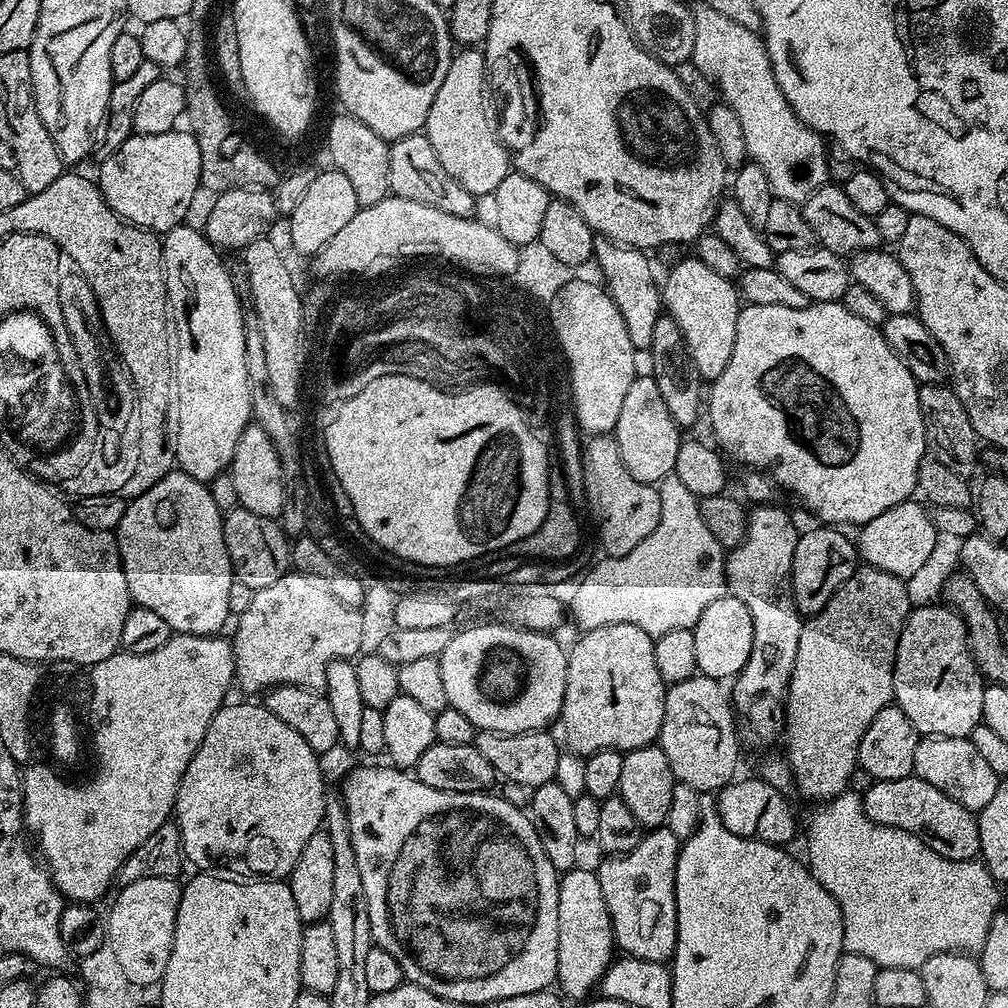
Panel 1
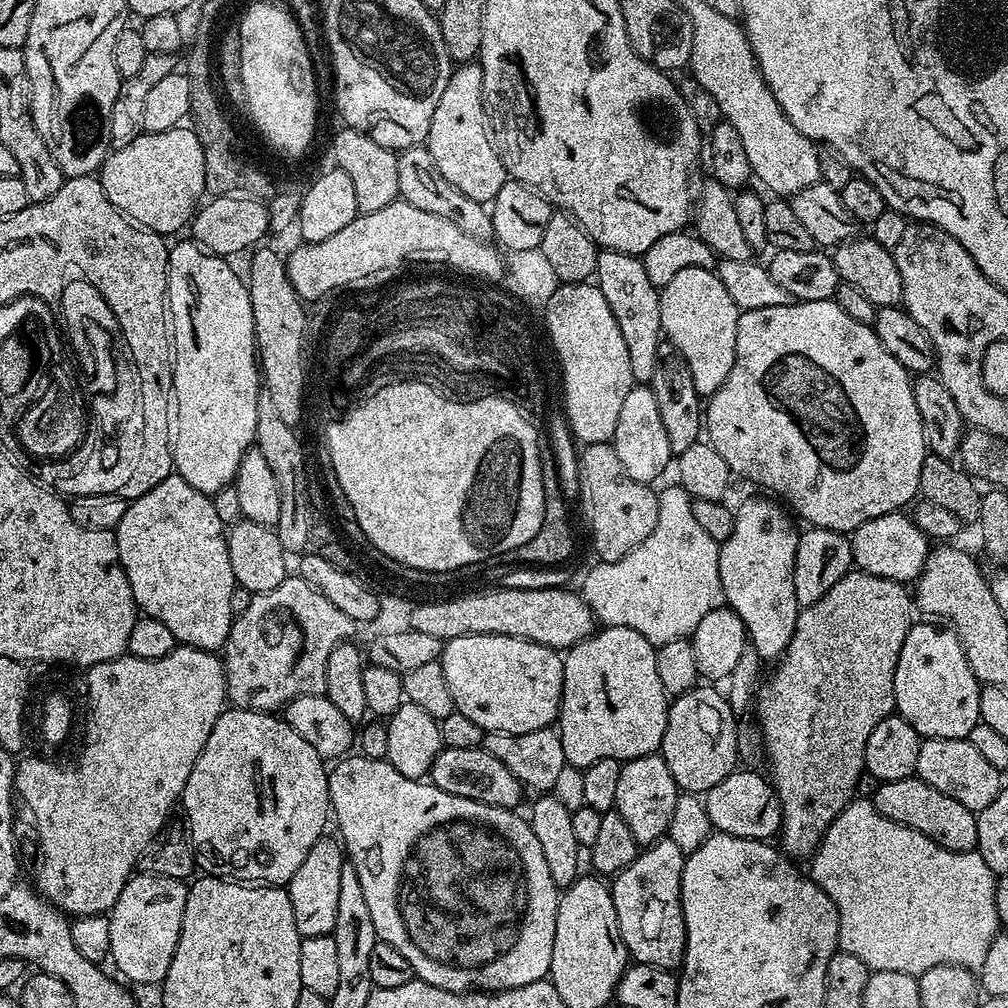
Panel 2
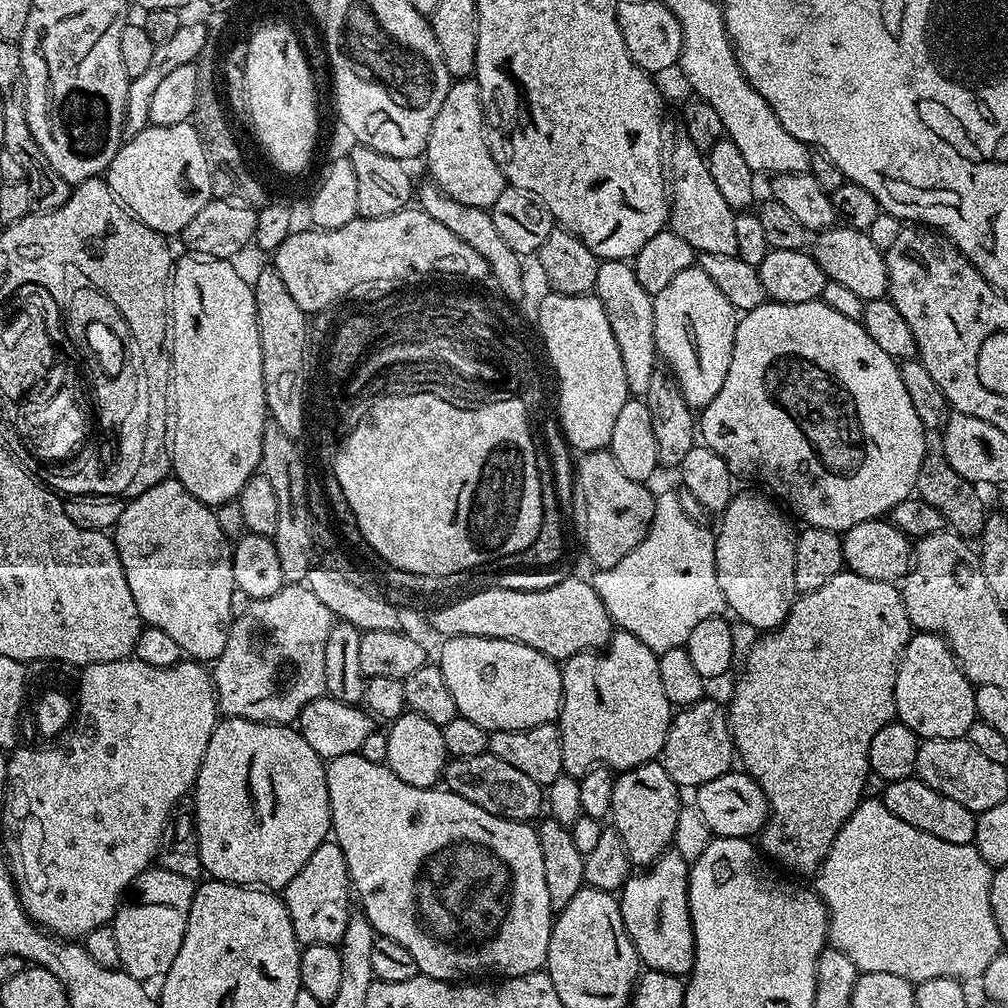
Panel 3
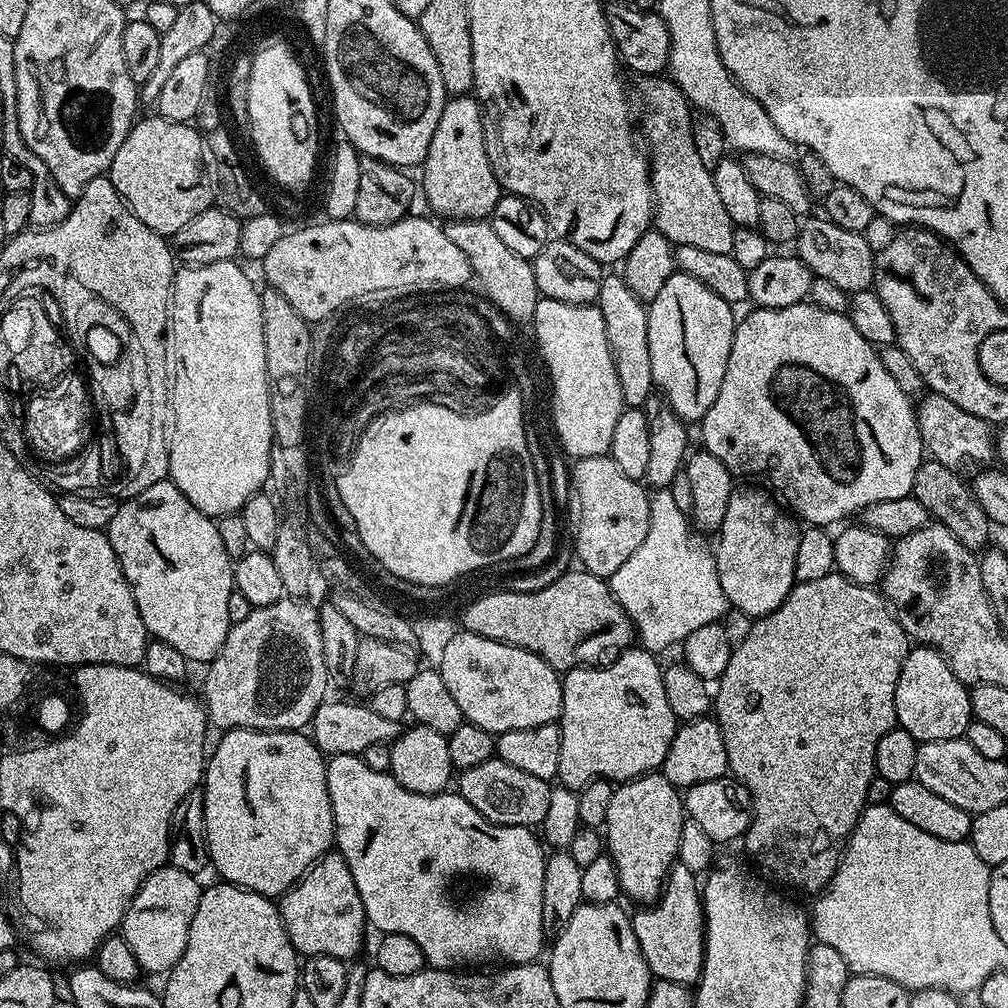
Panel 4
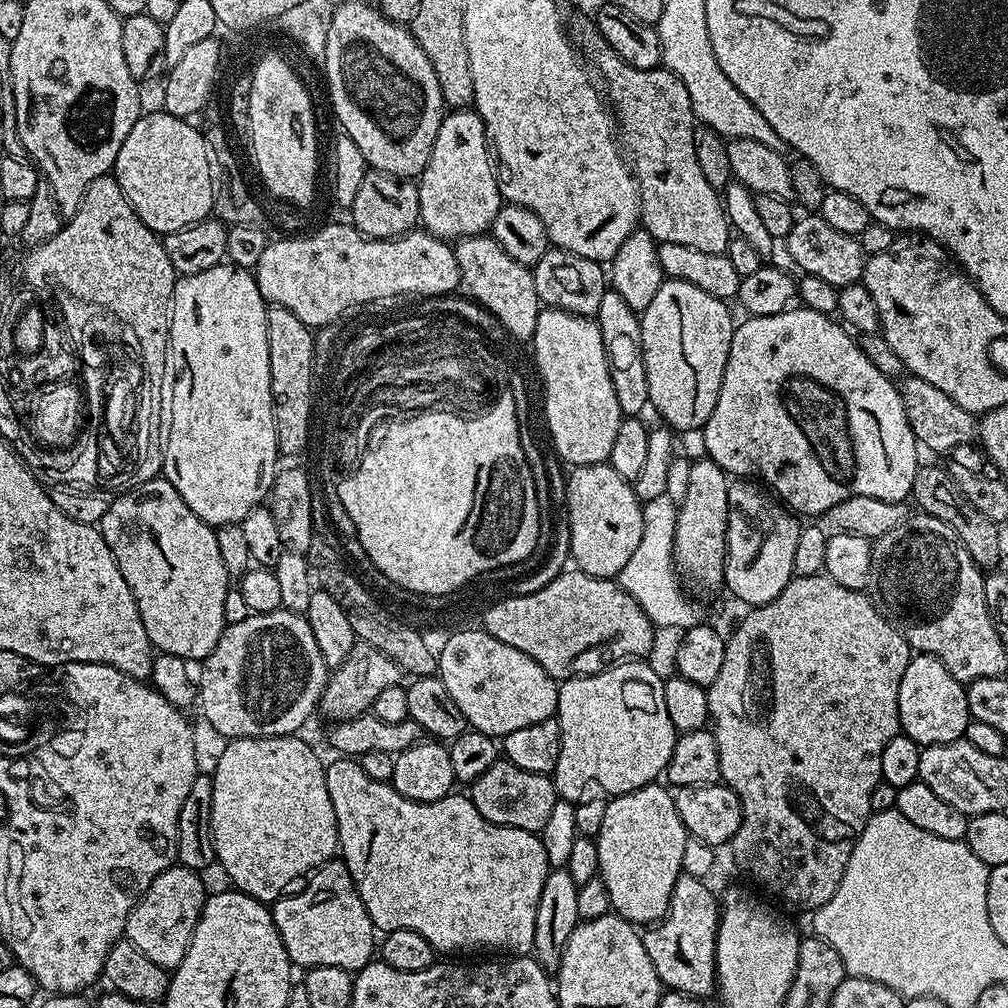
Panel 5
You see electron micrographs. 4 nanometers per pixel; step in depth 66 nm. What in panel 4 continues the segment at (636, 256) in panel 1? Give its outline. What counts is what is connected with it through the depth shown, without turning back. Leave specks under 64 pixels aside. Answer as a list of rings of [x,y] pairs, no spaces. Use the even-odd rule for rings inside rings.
[[[605,275],[600,287],[598,307],[602,322],[606,322],[606,342],[614,358],[614,370],[618,374],[618,386],[622,386],[622,398],[629,408],[643,408],[654,394],[650,370],[650,338],[648,337],[648,309],[626,286],[623,275]]]

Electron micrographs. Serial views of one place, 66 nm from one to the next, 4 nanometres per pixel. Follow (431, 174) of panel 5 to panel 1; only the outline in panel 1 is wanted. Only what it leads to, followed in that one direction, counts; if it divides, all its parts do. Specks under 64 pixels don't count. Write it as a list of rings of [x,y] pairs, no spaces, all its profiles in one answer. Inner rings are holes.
[[[461,47],[452,57],[447,80],[442,82],[438,94],[434,94],[434,106],[430,106],[430,114],[422,129],[450,178],[462,182],[466,190],[474,194],[495,193],[496,184],[502,182],[506,174],[504,145],[498,142],[497,129],[488,128],[488,108],[480,104],[480,88],[482,92],[485,76],[481,49]]]

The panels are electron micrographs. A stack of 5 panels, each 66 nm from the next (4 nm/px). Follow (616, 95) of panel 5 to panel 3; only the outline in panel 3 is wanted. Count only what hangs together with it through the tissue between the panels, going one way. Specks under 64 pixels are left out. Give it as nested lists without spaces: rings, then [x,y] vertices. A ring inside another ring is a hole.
[[[680,138],[673,146],[672,152],[670,148],[666,164],[666,176],[670,181],[668,224],[671,231],[676,232],[678,238],[686,238],[686,242],[690,242],[690,246],[696,249],[697,253],[736,255],[736,212],[726,206],[726,198],[722,198],[718,186],[714,186],[714,178],[710,178],[705,153],[698,151],[694,142]]]

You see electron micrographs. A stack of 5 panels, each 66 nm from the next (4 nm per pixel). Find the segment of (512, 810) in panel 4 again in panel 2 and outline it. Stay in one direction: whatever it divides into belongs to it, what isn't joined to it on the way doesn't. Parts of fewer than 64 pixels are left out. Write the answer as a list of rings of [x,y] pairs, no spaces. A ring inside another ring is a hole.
[[[441,747],[432,763],[430,782],[438,790],[446,790],[446,794],[513,810],[521,807],[520,799],[526,795],[526,789],[518,782],[518,778],[514,778],[514,774],[510,774],[510,770],[506,770],[506,766],[502,766],[494,754],[485,752],[483,747],[470,750]]]

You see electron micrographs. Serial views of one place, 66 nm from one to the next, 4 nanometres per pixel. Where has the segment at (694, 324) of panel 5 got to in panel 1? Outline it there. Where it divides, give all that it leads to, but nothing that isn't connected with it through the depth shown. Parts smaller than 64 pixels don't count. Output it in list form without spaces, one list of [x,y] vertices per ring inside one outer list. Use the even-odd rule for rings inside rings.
[[[689,258],[680,260],[662,280],[662,304],[667,315],[682,330],[682,338],[688,347],[694,366],[705,381],[711,382],[726,370],[730,354],[734,354],[734,338],[738,330],[738,314],[742,307],[742,297],[737,285],[722,278],[715,270],[710,270],[706,262]]]

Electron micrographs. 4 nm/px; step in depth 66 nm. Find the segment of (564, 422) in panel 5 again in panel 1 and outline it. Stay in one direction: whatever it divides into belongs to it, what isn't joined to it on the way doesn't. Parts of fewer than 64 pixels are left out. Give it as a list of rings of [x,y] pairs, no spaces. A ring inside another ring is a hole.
[[[579,278],[566,282],[546,304],[546,315],[564,353],[564,363],[575,376],[570,404],[576,423],[585,433],[608,434],[615,429],[622,401],[638,374],[638,349],[630,342],[626,322],[622,322],[622,314],[618,314],[607,288],[596,284]]]

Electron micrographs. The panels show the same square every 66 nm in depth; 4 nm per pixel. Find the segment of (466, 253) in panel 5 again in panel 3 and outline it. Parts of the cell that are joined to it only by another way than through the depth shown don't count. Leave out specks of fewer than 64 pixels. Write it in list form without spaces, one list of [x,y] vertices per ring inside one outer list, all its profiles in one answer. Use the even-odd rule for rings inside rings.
[[[427,183],[421,188],[419,185],[418,188],[418,206],[421,210],[430,214],[430,218],[442,222],[442,226],[446,226],[446,230],[458,234],[458,238],[462,238],[462,242],[466,242],[466,246],[474,246],[474,250],[478,250],[478,254],[482,254],[482,258],[486,258],[491,279],[496,279],[496,284],[500,287],[499,295],[512,302],[519,301],[523,294],[521,257],[514,250],[510,250],[510,246],[506,246],[502,234],[498,234],[498,226],[494,226],[491,211],[486,208],[466,206],[443,192],[439,184]]]

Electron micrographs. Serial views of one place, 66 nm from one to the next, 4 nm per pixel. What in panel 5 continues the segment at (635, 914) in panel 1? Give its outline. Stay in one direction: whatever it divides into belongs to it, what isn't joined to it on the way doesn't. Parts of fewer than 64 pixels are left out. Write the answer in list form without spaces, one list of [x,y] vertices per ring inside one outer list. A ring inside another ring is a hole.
[[[681,875],[674,884],[670,906],[664,919],[643,933],[646,954],[658,970],[665,989],[705,998],[716,988],[716,935],[720,925],[718,896],[699,876]]]

